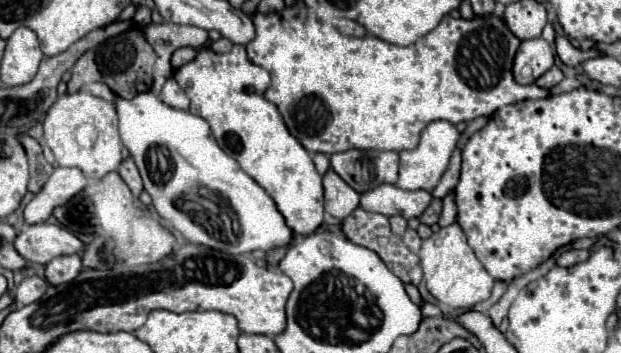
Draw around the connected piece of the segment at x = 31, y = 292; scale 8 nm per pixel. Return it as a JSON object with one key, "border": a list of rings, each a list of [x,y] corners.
{"border":[[[28,276],[16,286],[16,302],[18,304],[32,304],[42,298],[46,288],[48,288],[48,282],[44,278]]]}

